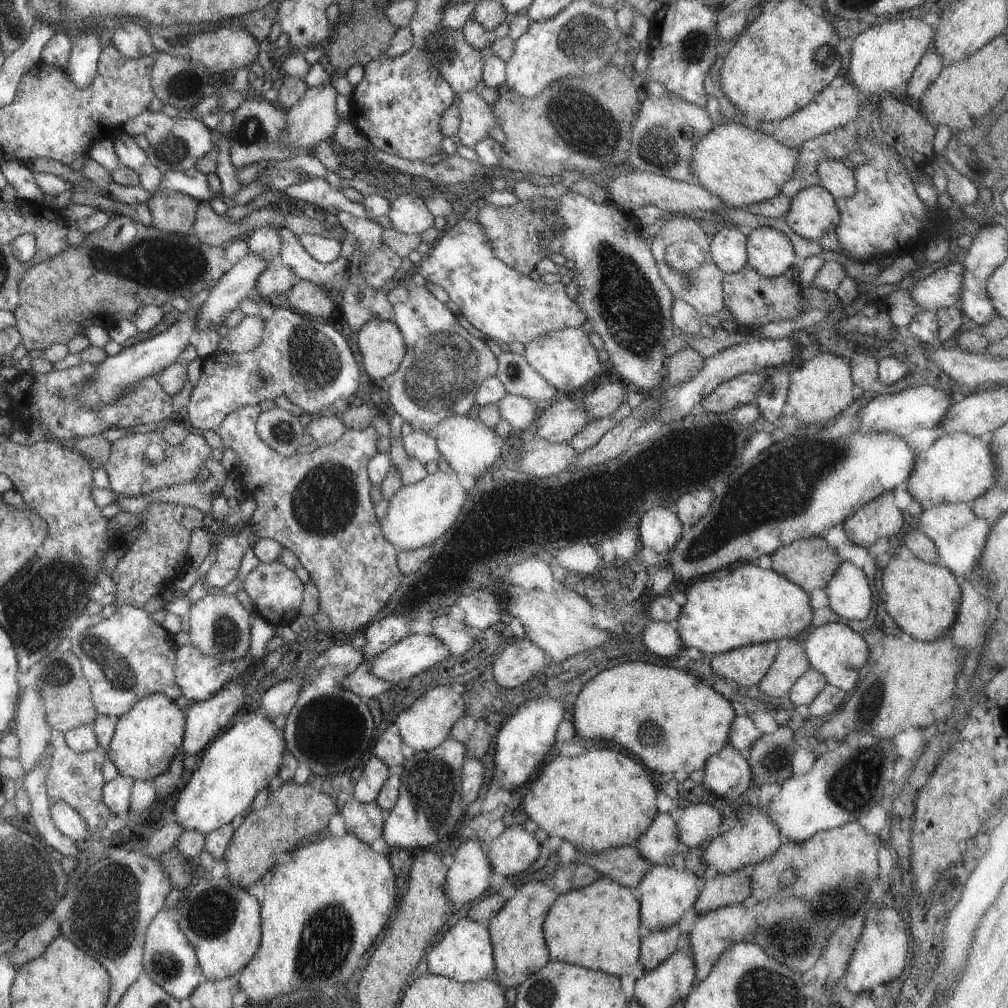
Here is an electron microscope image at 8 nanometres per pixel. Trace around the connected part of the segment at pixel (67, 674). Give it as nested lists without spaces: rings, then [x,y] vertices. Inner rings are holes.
[[[53,650],[41,658],[42,672],[35,684],[44,702],[44,719],[51,730],[64,733],[79,725],[91,724],[97,716],[90,699],[90,690],[80,669],[78,658],[71,652]]]

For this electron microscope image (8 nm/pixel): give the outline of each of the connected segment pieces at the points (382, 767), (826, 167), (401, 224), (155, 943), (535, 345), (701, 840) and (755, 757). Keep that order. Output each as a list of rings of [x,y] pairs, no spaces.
[[[371,756],[365,766],[355,773],[352,798],[360,803],[370,803],[375,800],[379,789],[387,778],[389,767],[377,757]]]
[[[823,159],[816,164],[818,185],[833,198],[844,199],[854,191],[854,174],[849,163]]]
[[[405,193],[390,201],[387,212],[391,228],[400,233],[419,235],[433,227],[434,216],[428,211],[422,197]]]
[[[163,907],[149,921],[144,932],[142,971],[151,982],[180,1001],[182,998],[187,998],[190,992],[207,978],[203,976],[197,964],[193,947],[187,942],[186,936],[177,924],[176,915],[173,916],[173,908]]]
[[[565,327],[534,338],[524,344],[523,356],[546,383],[566,395],[580,393],[586,382],[603,371],[603,366],[597,359],[597,351],[589,343],[587,333],[581,327]]]
[[[689,803],[682,807],[681,818],[676,822],[676,836],[688,849],[701,850],[711,840],[711,834],[721,824],[724,813],[705,803]]]
[[[776,725],[775,730],[770,733],[760,734],[749,747],[748,762],[750,768],[750,779],[760,787],[763,784],[782,783],[791,776],[790,769],[794,740],[791,729],[787,725]]]

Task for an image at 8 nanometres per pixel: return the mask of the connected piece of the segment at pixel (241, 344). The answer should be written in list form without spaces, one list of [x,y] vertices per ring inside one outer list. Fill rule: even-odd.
[[[245,315],[234,327],[219,338],[215,354],[238,354],[252,351],[262,337],[263,318]]]

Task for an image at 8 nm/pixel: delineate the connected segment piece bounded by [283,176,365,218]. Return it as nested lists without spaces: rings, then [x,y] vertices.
[[[312,176],[312,179],[289,185],[283,194],[293,198],[296,201],[296,207],[314,206],[327,213],[345,211],[357,218],[365,216],[361,203],[350,202],[339,188],[331,187],[325,179],[319,177]]]

